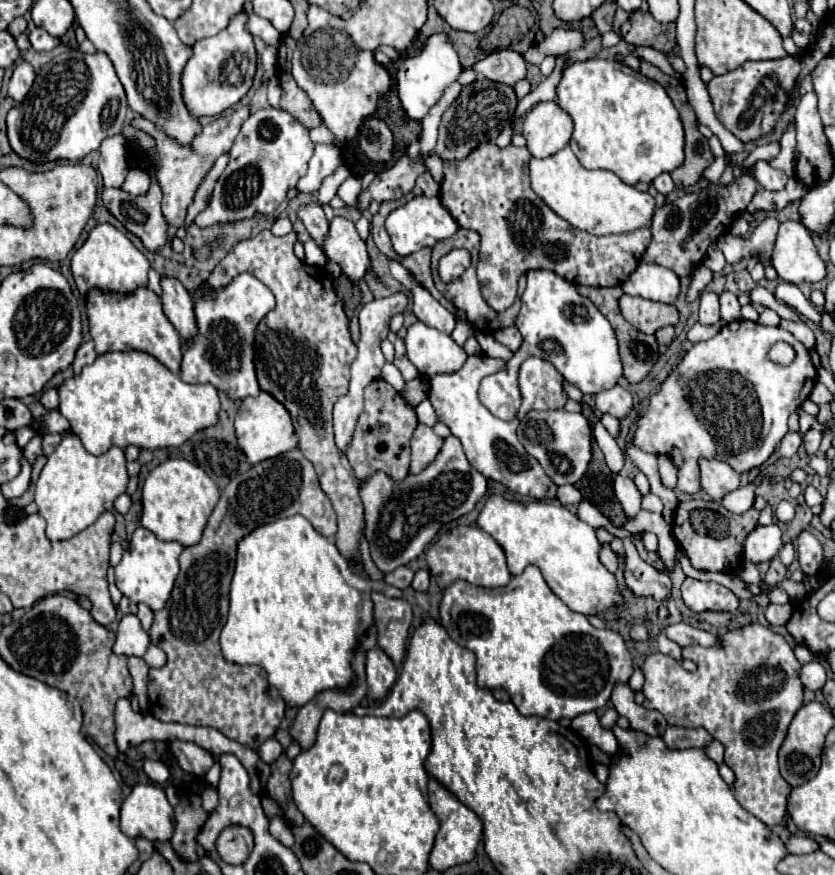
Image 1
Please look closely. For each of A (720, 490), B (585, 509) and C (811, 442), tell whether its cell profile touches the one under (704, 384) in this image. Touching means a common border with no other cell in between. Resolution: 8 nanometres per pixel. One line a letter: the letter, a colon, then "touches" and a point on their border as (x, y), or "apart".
A: touches (720, 461)
B: apart
C: apart

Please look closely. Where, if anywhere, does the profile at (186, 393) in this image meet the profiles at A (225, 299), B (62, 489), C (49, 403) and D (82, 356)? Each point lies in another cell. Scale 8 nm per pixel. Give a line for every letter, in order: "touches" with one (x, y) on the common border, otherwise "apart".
A: touches (198, 383)
B: touches (89, 451)
C: touches (58, 398)
D: touches (87, 365)

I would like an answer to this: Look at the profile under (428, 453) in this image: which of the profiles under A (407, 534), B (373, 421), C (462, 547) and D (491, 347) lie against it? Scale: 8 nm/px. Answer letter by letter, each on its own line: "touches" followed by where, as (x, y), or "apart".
A: touches (431, 461)
B: touches (409, 448)
C: apart
D: apart

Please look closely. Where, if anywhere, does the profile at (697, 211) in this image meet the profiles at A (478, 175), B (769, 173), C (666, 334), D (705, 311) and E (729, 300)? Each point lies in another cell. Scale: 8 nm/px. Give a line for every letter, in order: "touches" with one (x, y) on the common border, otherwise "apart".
A: touches (649, 243)
B: touches (755, 178)
C: apart
D: apart
E: apart

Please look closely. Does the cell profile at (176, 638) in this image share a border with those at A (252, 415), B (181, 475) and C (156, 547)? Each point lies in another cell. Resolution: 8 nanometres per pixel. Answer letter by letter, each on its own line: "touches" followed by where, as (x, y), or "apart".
A: touches (274, 456)
B: touches (206, 524)
C: touches (174, 582)

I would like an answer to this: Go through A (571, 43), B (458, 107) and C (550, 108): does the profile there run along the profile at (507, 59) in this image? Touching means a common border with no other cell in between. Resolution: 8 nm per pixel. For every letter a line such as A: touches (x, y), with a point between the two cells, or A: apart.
A: touches (525, 61)
B: touches (495, 81)
C: apart

